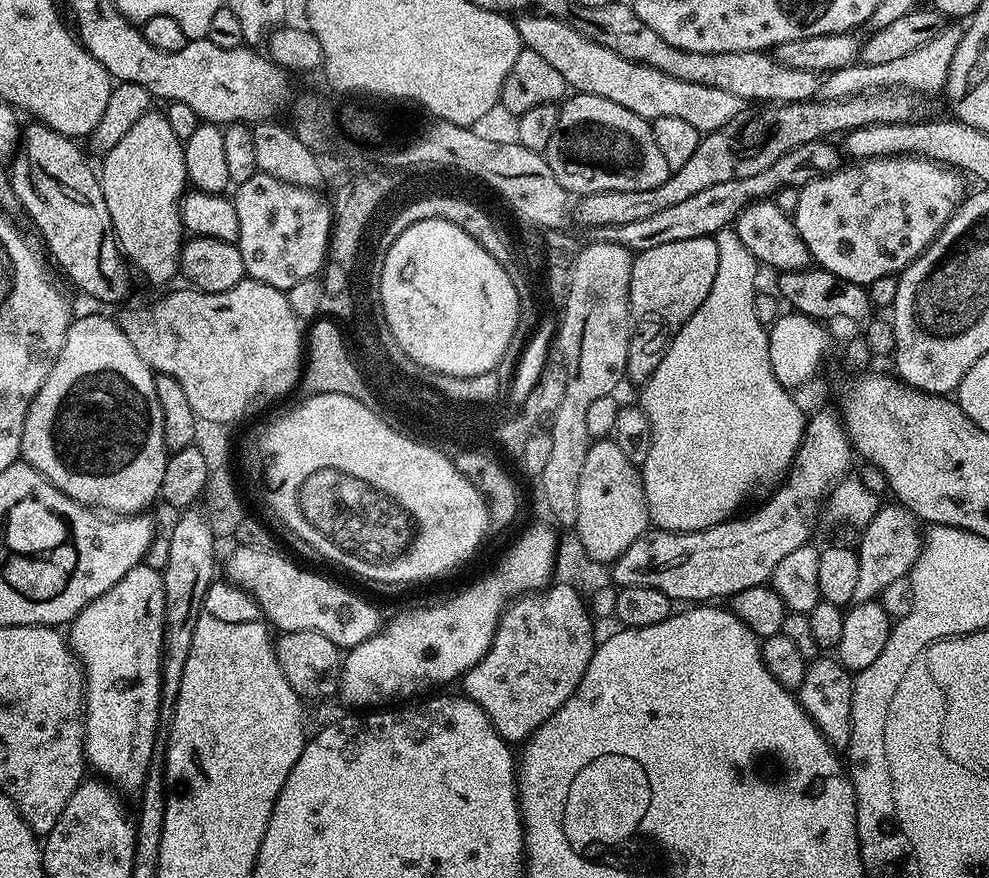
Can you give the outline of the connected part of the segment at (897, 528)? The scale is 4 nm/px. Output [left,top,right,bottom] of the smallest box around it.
[852,502,924,604]

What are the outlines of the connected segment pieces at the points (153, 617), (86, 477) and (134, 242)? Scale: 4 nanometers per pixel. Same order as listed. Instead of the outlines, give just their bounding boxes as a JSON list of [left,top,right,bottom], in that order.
[[66,564,166,793],[20,312,170,516],[98,110,188,284]]

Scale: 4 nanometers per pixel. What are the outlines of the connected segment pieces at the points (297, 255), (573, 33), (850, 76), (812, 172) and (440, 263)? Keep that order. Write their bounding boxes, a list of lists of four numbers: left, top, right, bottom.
[[235,172,333,290],[514,10,746,134],[821,24,964,99],[595,138,842,252],[379,220,519,376]]

